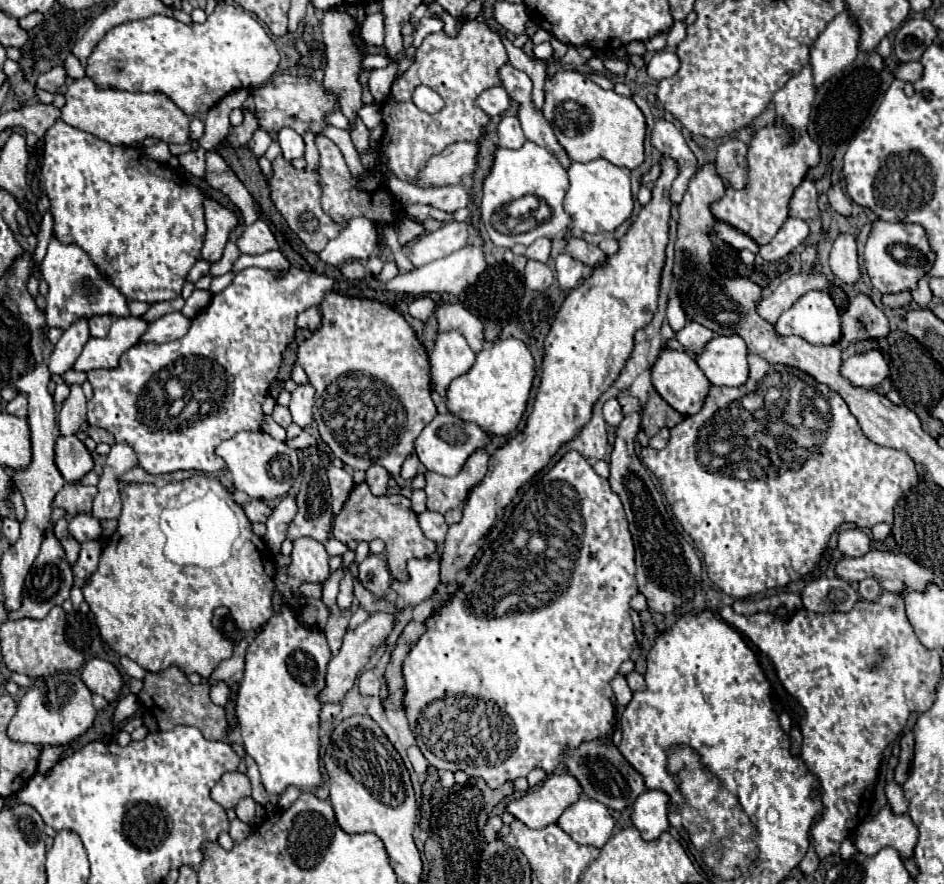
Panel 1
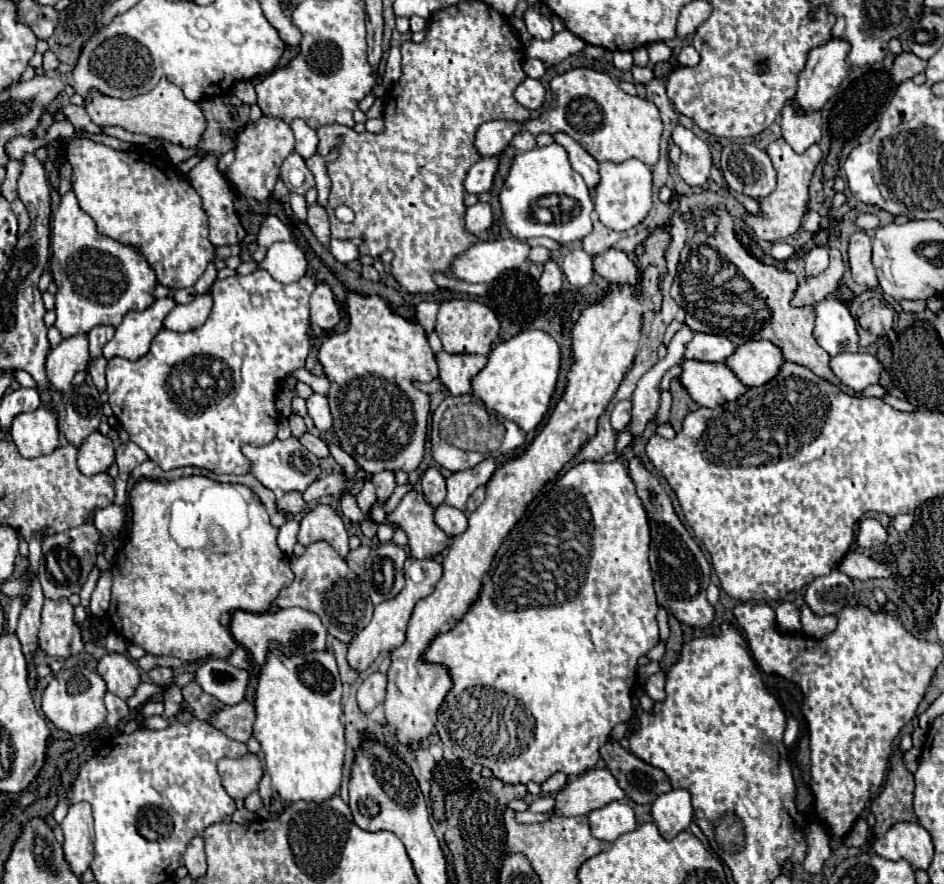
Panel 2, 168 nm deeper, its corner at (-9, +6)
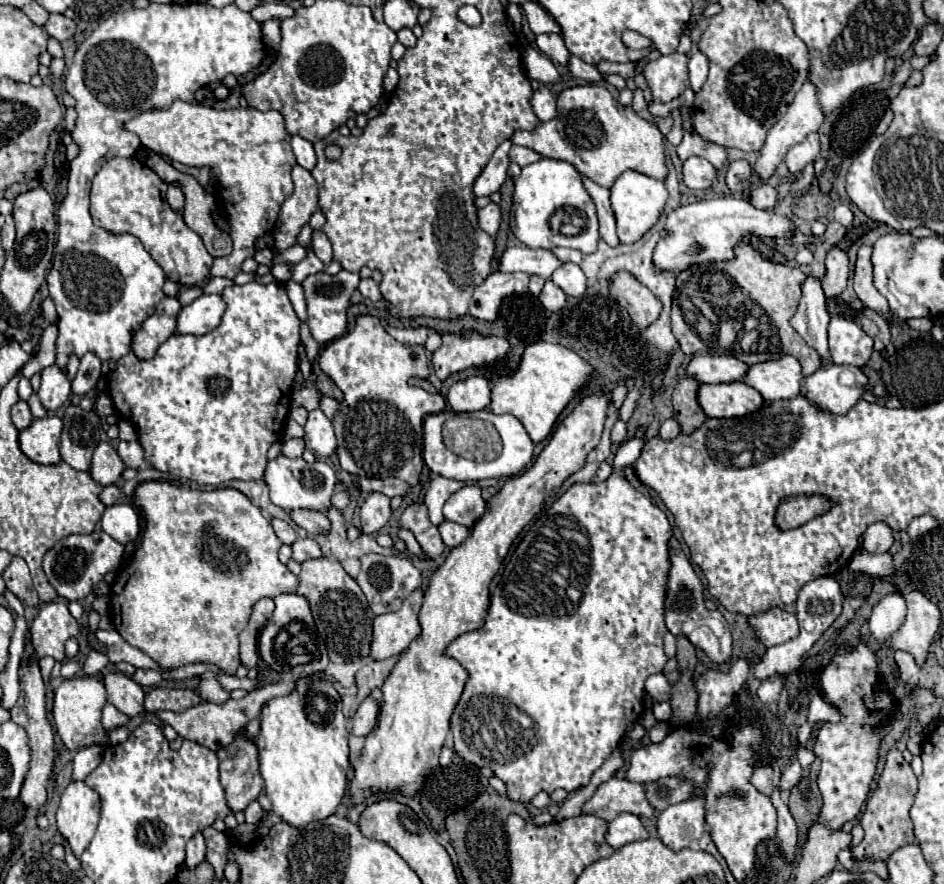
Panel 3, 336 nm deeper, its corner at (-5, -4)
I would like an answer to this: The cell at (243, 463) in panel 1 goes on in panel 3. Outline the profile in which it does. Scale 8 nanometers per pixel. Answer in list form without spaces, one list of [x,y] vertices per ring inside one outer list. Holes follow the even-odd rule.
[[[280,454],[266,466],[266,482],[270,486],[272,502],[284,510],[308,508],[308,510],[326,512],[328,508],[332,508],[332,492],[334,492],[334,484],[336,484],[336,472],[326,462],[316,460],[314,464],[308,464],[302,458],[290,460]]]

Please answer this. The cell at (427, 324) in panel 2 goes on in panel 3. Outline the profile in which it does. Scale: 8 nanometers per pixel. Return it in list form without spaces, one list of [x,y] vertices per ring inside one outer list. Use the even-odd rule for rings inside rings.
[[[381,321],[382,326],[385,330],[393,337],[402,342],[404,346],[416,346],[416,344],[424,344],[426,342],[426,336],[428,336],[428,328],[402,328],[398,329],[391,327],[387,324],[386,321]]]

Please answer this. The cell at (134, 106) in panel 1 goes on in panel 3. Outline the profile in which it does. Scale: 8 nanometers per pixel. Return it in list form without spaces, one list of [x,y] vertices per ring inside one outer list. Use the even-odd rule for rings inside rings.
[[[176,100],[168,110],[144,112],[126,122],[124,128],[136,132],[144,146],[174,162],[210,168],[210,174],[218,182],[218,196],[226,208],[223,212],[227,214],[234,244],[230,256],[214,260],[212,272],[215,277],[232,280],[240,272],[242,262],[254,256],[256,240],[276,226],[280,206],[294,190],[290,172],[296,166],[296,158],[282,114],[278,110],[260,112],[250,106],[216,110]]]

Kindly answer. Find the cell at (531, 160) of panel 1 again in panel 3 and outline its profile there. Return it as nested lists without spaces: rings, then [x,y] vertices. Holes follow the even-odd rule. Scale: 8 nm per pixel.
[[[542,158],[534,164],[528,164],[522,168],[522,174],[514,182],[514,204],[512,204],[512,214],[510,214],[510,230],[512,234],[526,246],[530,248],[574,248],[580,250],[582,254],[592,254],[596,252],[600,234],[598,234],[598,216],[596,216],[596,206],[592,198],[588,198],[588,192],[584,190],[582,176],[580,172],[562,160],[552,160],[552,158]],[[564,206],[572,206],[576,210],[582,210],[586,214],[586,228],[578,236],[562,236],[554,234],[550,230],[550,216]]]

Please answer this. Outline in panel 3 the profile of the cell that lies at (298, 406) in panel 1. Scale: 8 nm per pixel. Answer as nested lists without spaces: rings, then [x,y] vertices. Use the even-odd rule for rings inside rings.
[[[316,408],[308,414],[308,422],[304,424],[308,446],[318,454],[318,456],[330,456],[336,450],[336,436],[332,422],[326,418],[326,414]]]

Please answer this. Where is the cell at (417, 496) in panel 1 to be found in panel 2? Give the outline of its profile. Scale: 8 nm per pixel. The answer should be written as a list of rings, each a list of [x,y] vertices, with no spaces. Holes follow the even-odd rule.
[[[428,468],[422,476],[422,492],[426,500],[436,508],[444,502],[446,498],[446,482],[444,476],[436,468]]]

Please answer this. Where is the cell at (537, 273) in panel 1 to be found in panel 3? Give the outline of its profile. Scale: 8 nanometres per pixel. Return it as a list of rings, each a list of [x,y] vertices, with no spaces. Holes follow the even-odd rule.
[[[548,280],[546,286],[544,286],[544,290],[542,290],[542,294],[540,294],[540,302],[550,312],[564,310],[564,306],[566,306],[566,294],[552,280]]]

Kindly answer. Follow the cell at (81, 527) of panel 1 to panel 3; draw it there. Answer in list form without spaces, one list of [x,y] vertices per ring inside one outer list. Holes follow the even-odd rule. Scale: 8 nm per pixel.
[[[114,504],[104,510],[100,520],[102,530],[108,532],[114,540],[128,544],[140,534],[140,514],[132,504]]]

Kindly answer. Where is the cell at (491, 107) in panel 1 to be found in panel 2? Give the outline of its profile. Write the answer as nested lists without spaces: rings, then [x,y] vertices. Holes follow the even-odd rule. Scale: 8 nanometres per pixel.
[[[526,78],[522,84],[516,86],[514,90],[514,98],[518,104],[522,104],[528,110],[538,110],[544,104],[544,86],[540,84],[540,80],[534,78]]]

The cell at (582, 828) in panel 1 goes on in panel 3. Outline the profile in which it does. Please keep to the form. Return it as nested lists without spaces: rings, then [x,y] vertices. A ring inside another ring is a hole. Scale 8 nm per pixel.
[[[620,814],[616,820],[610,822],[606,832],[606,842],[612,848],[622,848],[624,844],[646,840],[648,832],[638,816],[634,814]]]

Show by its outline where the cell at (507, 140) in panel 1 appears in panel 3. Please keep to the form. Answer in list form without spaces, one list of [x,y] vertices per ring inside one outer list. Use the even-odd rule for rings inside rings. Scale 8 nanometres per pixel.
[[[512,146],[512,150],[510,150],[510,160],[516,162],[518,166],[528,166],[532,162],[538,162],[540,158],[542,158],[540,154],[536,154],[534,150],[524,148],[524,146]]]

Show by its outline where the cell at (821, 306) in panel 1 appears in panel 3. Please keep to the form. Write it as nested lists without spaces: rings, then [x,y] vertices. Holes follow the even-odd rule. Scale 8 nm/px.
[[[834,316],[828,326],[828,336],[834,364],[864,366],[870,360],[874,340],[852,318]]]

